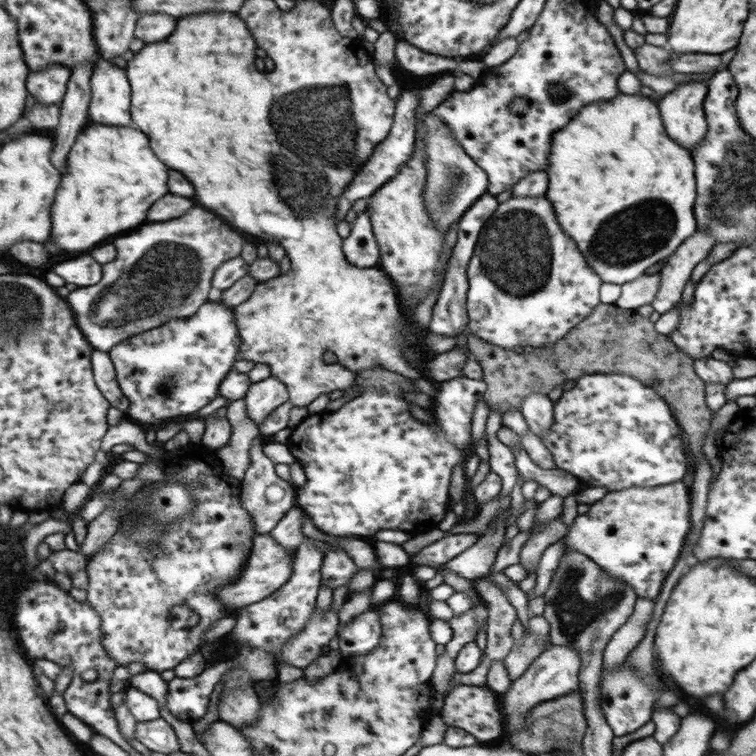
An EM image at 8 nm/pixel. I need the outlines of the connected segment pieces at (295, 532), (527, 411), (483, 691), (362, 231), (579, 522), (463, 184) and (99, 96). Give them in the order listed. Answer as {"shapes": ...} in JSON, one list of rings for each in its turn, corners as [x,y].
{"shapes":[[[[296,504],[282,516],[276,526],[269,532],[276,543],[286,551],[295,553],[306,538],[302,532],[304,512]]],[[[542,392],[528,394],[528,398],[524,398],[519,411],[529,430],[532,430],[540,439],[544,438],[554,426],[553,402],[548,395]]],[[[487,684],[483,686],[458,686],[448,692],[443,707],[438,712],[447,728],[460,728],[477,738],[478,742],[490,743],[505,732],[500,695]]],[[[368,211],[351,223],[350,234],[343,239],[343,253],[348,262],[360,268],[377,267],[381,259]]],[[[672,482],[670,485],[656,487],[632,487],[618,491],[608,491],[605,496],[590,505],[587,513],[579,514],[574,518],[574,523],[564,536],[566,553],[578,552],[584,554],[590,561],[596,563],[614,580],[626,582],[632,586],[640,598],[655,600],[660,594],[660,588],[668,576],[668,572],[674,568],[686,536],[690,536],[690,498],[686,490],[684,498],[684,484]]],[[[431,111],[422,118],[421,124],[425,128],[427,148],[424,151],[426,151],[428,169],[427,186],[422,192],[423,204],[430,213],[430,219],[445,236],[451,224],[460,220],[460,217],[483,197],[489,188],[490,180],[484,170],[466,154],[464,148],[452,139],[451,128],[442,118]]],[[[104,58],[92,80],[95,100],[90,114],[93,122],[109,126],[134,125],[133,86],[128,70]]]]}

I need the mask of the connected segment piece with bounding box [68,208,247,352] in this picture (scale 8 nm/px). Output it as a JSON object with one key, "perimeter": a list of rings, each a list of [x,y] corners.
{"perimeter":[[[192,208],[186,216],[174,218],[170,222],[146,224],[138,232],[116,240],[120,256],[116,262],[106,264],[106,276],[98,286],[79,287],[71,292],[69,301],[76,311],[79,325],[88,341],[98,350],[112,352],[122,342],[147,333],[150,329],[167,325],[175,319],[187,319],[196,316],[208,301],[216,296],[214,280],[220,266],[243,256],[246,238],[232,230],[220,216],[208,212],[206,208]]]}

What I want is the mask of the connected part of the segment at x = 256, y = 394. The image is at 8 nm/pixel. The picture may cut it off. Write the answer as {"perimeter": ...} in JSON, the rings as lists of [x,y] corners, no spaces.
{"perimeter":[[[270,375],[266,380],[253,383],[246,398],[250,418],[256,420],[256,424],[261,427],[263,422],[266,422],[266,418],[288,401],[289,397],[287,384],[276,376]]]}

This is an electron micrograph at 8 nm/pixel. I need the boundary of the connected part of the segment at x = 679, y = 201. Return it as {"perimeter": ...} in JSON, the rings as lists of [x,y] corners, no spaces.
{"perimeter":[[[620,94],[620,98],[612,102],[598,102],[587,108],[580,109],[576,122],[572,122],[568,130],[555,134],[556,146],[551,146],[552,166],[546,170],[550,184],[545,198],[556,202],[560,226],[580,242],[580,250],[584,250],[588,262],[592,262],[592,270],[599,273],[604,283],[624,285],[644,276],[648,267],[670,257],[697,232],[693,208],[697,196],[695,164],[686,147],[666,136],[662,112],[658,112],[654,100],[640,94]]]}

